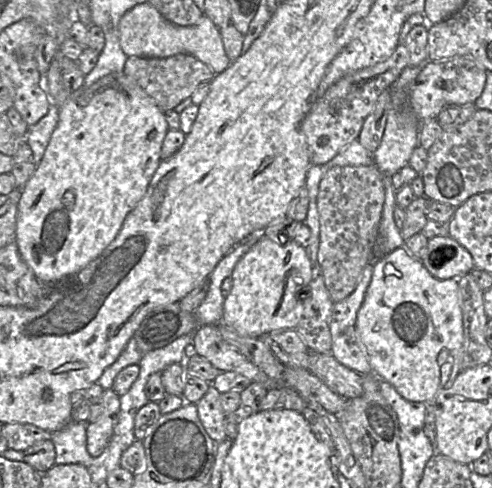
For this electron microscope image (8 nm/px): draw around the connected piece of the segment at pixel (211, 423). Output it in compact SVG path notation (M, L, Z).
M210 384L207 393L195 404L206 432L217 444L228 438L226 414L220 402L221 393Z

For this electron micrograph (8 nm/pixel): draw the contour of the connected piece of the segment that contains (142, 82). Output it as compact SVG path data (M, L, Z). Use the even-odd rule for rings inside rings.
M188 54L168 58L128 57L124 73L141 87L164 113L174 110L181 102L191 98L201 83L210 83L215 76L209 66Z

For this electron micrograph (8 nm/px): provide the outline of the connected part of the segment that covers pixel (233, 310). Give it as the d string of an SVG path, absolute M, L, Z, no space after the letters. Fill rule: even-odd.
M265 235L237 262L232 272L232 288L224 300L222 322L242 336L259 338L261 335L295 329L301 317L302 293L308 293L312 266L307 250L293 239L278 244Z

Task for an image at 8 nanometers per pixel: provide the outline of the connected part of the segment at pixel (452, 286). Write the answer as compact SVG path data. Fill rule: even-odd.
M405 247L382 255L373 262L373 275L357 312L356 332L364 345L372 372L389 382L406 400L432 403L436 395L450 387L461 371L463 356L463 316L457 279L439 280Z

